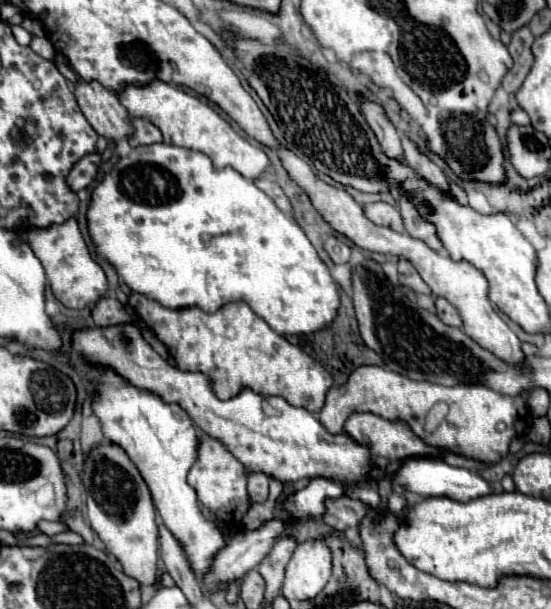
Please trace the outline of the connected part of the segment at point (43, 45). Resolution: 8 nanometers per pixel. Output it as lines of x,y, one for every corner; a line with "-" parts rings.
33,35
33,37
31,37
31,49
37,51
39,55
43,55
45,59
51,59
51,61
53,61
53,57
55,57
55,49
53,49
53,45
49,43
47,37
37,37
37,35

